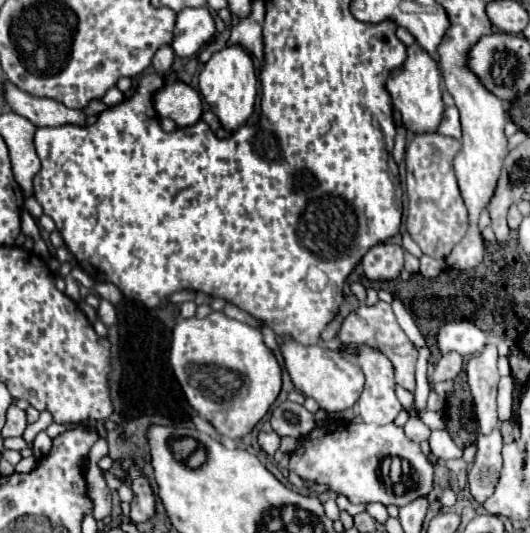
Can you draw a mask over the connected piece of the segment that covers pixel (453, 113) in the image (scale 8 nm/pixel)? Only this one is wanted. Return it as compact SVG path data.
M448 107L444 111L444 119L440 123L440 129L438 129L442 135L448 135L448 137L454 137L454 139L460 139L462 137L462 127L460 127L460 113L456 107Z

